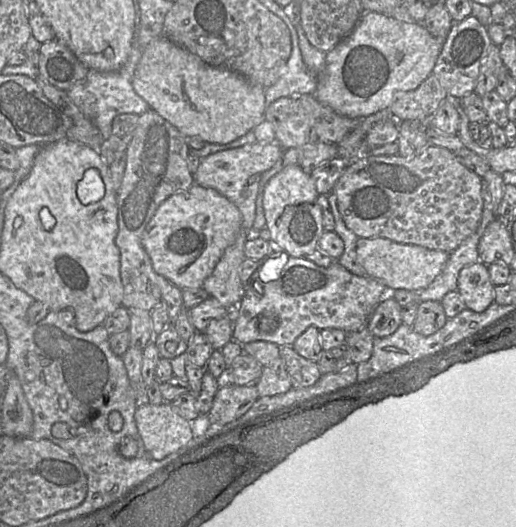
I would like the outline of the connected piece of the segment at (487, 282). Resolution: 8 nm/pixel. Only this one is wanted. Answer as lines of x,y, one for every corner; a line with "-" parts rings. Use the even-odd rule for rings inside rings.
480,261
465,266
459,273
457,291
472,311
486,310
494,302
494,289
488,267

